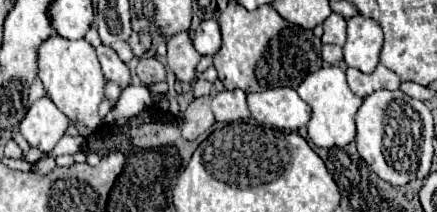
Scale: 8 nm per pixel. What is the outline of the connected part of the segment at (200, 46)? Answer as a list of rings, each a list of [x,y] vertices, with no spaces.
[[[204,20],[196,28],[194,48],[202,56],[214,56],[220,50],[220,26],[216,20]]]

